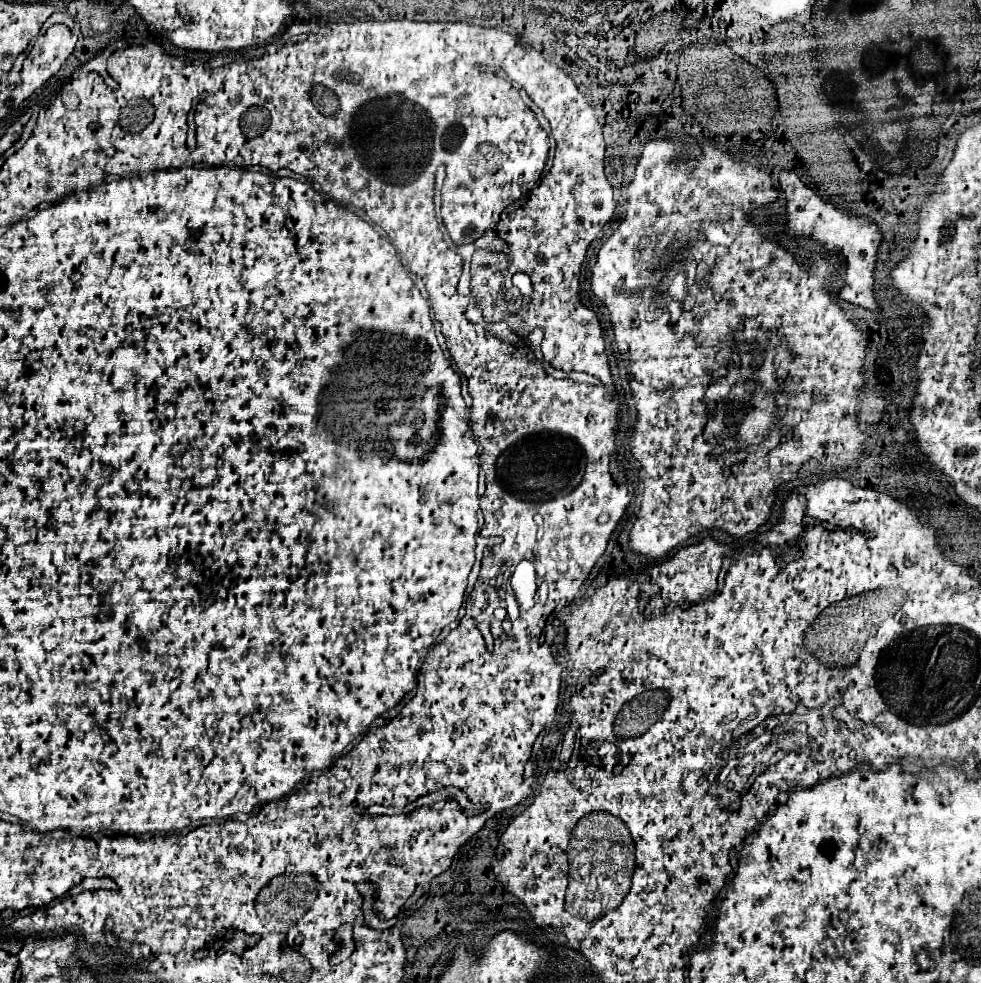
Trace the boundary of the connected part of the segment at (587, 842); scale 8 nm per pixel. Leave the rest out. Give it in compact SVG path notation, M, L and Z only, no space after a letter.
M608 812L584 815L574 827L568 845L568 861L570 885L564 893L566 913L588 919L612 913L621 905L632 885L632 841L628 841L626 823Z

